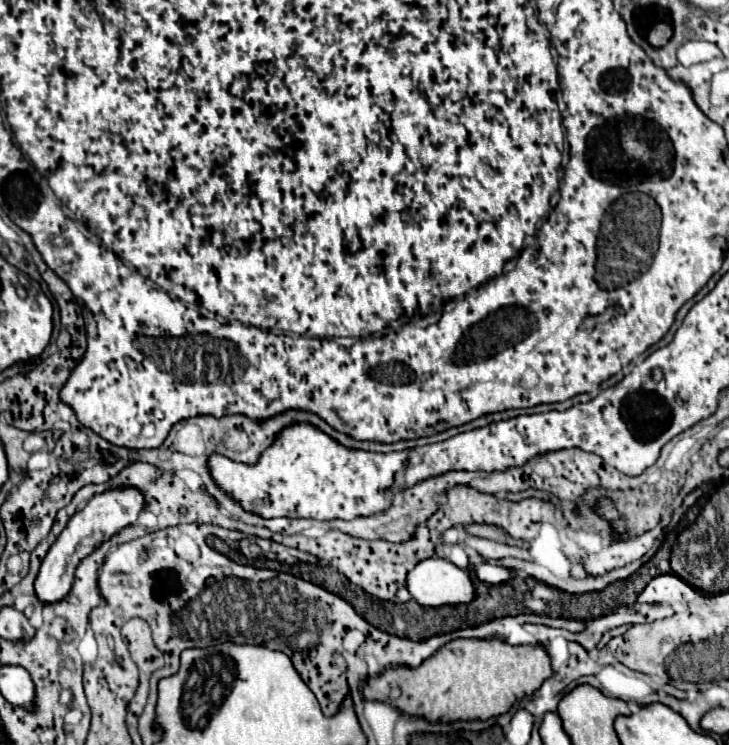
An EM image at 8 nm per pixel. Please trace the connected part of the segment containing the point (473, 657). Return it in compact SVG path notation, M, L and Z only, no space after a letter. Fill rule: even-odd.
M496 637L490 639L454 639L442 649L438 649L428 661L422 661L416 669L408 669L406 665L388 667L376 677L368 677L366 687L362 691L364 699L372 701L388 701L396 709L424 717L432 723L436 721L456 721L456 719L490 719L506 713L518 699L534 693L548 677L552 677L552 661L542 645L510 645Z

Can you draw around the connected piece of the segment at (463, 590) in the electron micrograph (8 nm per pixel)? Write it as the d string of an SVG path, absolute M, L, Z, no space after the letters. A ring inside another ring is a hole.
M442 557L418 561L406 577L412 599L422 607L440 607L468 603L474 599L474 587L468 573Z

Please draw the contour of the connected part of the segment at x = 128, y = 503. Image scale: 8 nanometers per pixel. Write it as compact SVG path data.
M132 485L108 489L104 493L94 495L86 503L86 507L80 509L70 519L68 527L60 533L60 537L56 539L56 543L50 547L48 555L44 557L40 573L38 573L36 583L34 583L38 603L40 605L50 605L50 603L62 601L70 593L70 589L72 589L76 565L80 565L80 561L84 557L88 557L94 549L98 549L104 541L108 541L110 537L118 535L122 529L134 525L138 515L140 515L140 511L144 511L144 509L146 509L144 493L140 493L140 489L136 489Z

